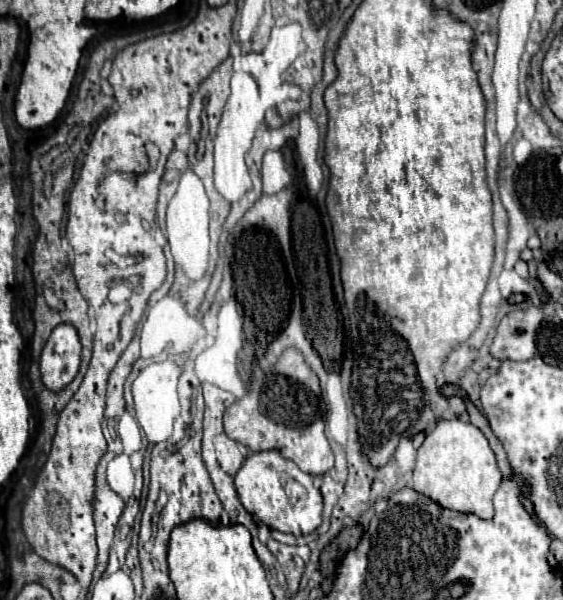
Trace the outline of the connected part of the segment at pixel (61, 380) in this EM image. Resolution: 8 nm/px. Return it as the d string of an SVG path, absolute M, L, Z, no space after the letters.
M67 323L57 325L47 339L39 361L43 385L53 393L67 387L79 371L79 359L81 343L75 327Z

